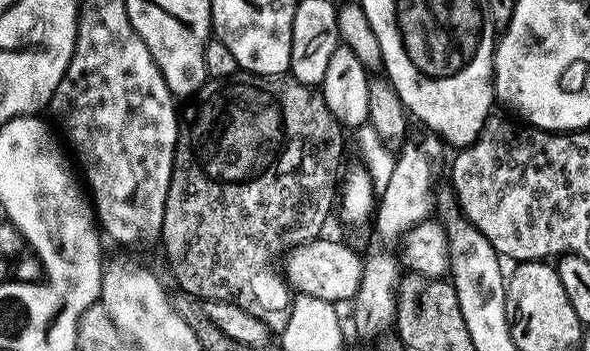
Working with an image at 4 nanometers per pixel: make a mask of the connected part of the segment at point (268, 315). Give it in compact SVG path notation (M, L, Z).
M246 74L239 78L231 78L211 94L206 100L206 105L198 112L194 120L194 129L190 137L185 137L184 147L181 149L179 159L172 166L170 185L168 186L168 198L164 206L164 222L162 223L161 243L166 243L166 260L170 263L170 272L180 287L186 288L190 296L195 296L198 302L208 300L227 300L240 310L248 310L252 318L260 318L266 329L271 334L280 334L288 325L292 292L285 279L273 268L270 263L278 251L295 248L297 244L307 244L309 240L319 239L323 235L322 227L330 216L330 211L336 208L336 193L340 188L340 172L338 167L342 164L342 132L343 125L328 110L326 99L321 91L315 90L309 84L302 84L299 80L285 76L256 76Z

